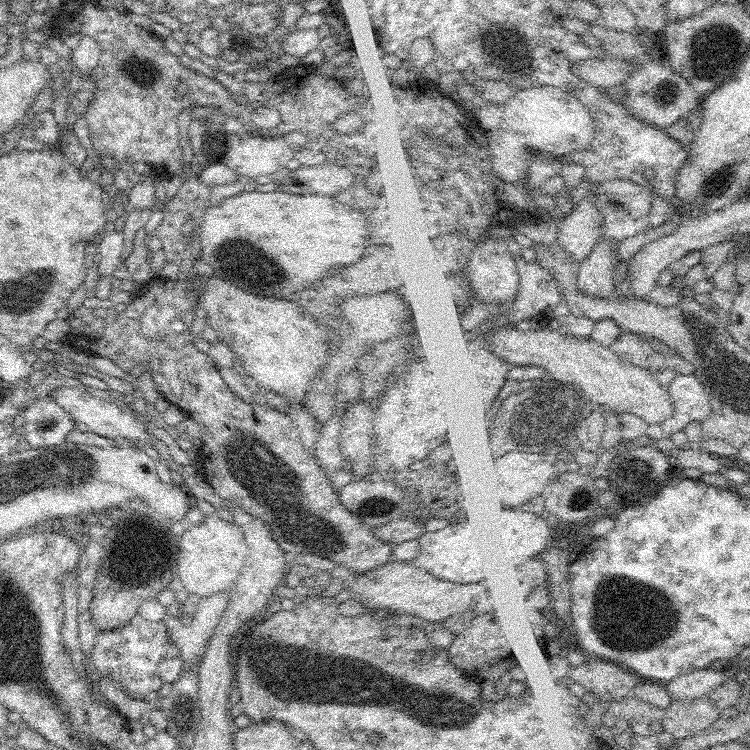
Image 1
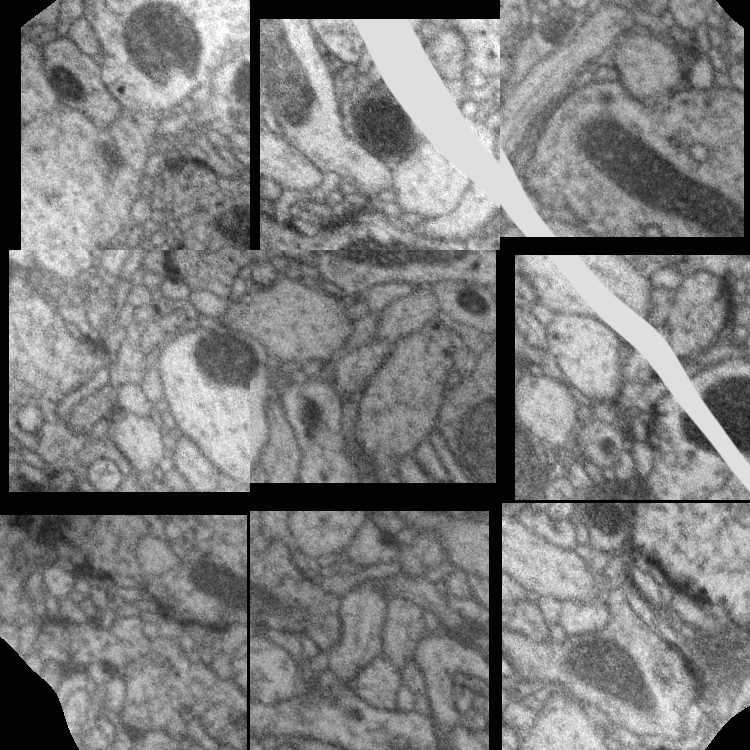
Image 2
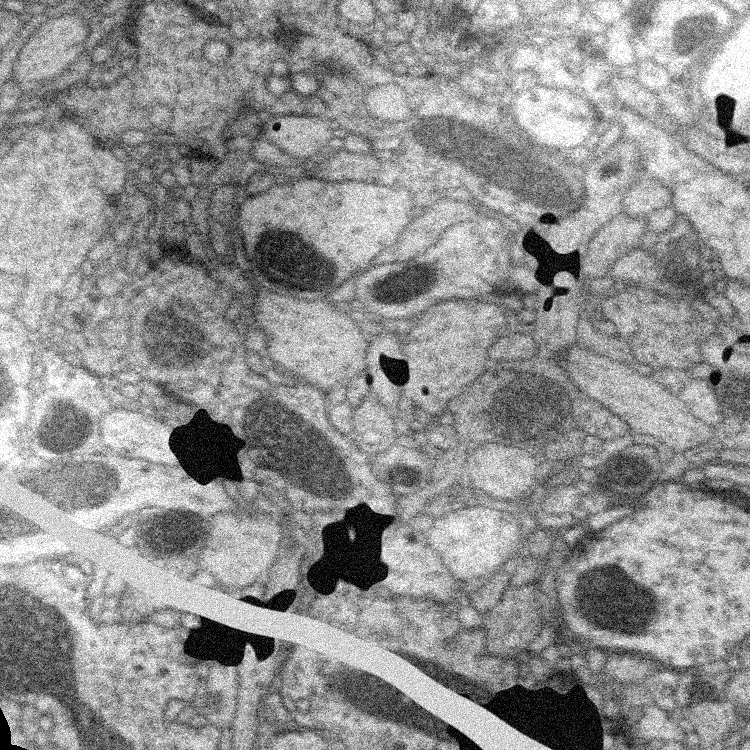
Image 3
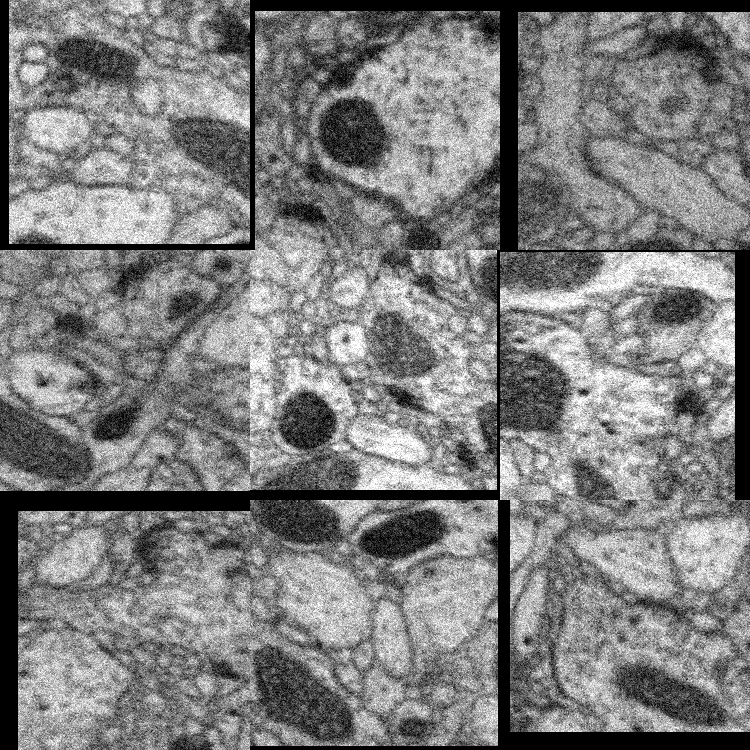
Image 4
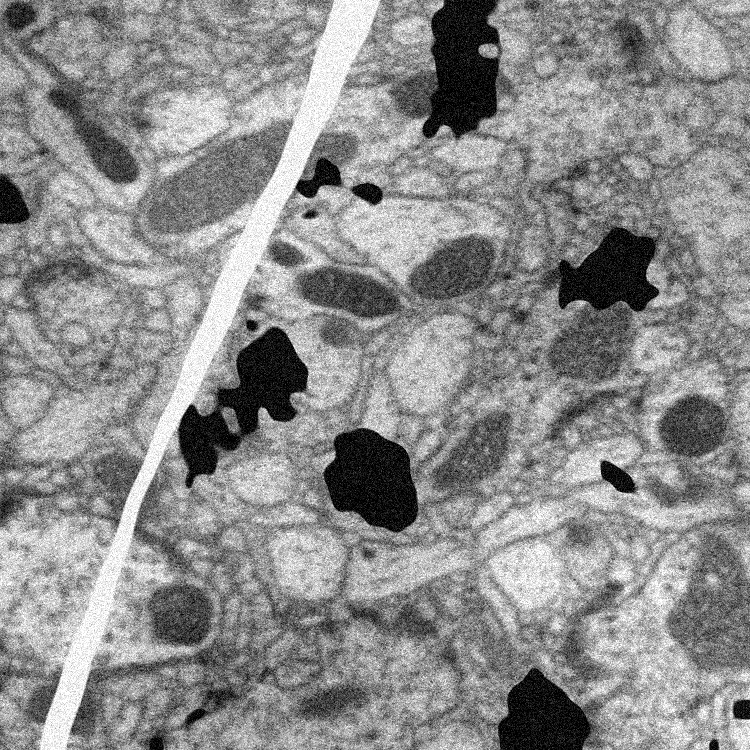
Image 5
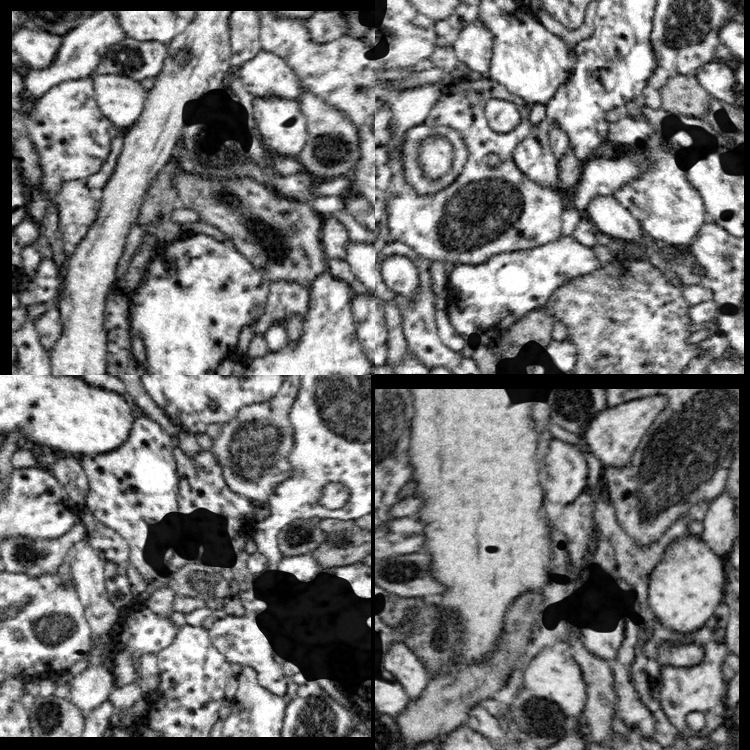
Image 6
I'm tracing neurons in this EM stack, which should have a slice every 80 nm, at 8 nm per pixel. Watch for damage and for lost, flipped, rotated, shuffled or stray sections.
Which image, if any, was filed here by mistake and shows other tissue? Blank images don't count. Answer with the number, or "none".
6

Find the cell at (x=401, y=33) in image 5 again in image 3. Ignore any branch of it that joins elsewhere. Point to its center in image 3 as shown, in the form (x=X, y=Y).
(x=358, y=10)

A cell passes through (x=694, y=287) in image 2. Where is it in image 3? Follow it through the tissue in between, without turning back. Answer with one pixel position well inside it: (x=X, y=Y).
(x=512, y=624)

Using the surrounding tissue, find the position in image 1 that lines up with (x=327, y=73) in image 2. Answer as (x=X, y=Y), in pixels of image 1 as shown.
(x=79, y=510)

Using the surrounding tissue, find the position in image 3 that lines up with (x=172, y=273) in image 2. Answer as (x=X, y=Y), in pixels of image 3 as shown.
(x=180, y=261)

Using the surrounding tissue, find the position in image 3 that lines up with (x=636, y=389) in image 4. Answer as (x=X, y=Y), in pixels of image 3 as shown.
(x=137, y=637)

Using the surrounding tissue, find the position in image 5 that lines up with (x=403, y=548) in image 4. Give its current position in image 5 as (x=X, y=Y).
(x=357, y=313)

